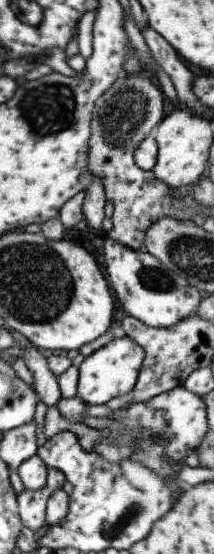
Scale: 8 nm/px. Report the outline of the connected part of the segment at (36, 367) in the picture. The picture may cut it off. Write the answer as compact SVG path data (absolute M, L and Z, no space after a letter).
M20 347L19 358L21 358L32 376L32 387L40 400L47 407L55 407L55 404L62 399L57 378L47 367L45 356L41 356L38 347Z

